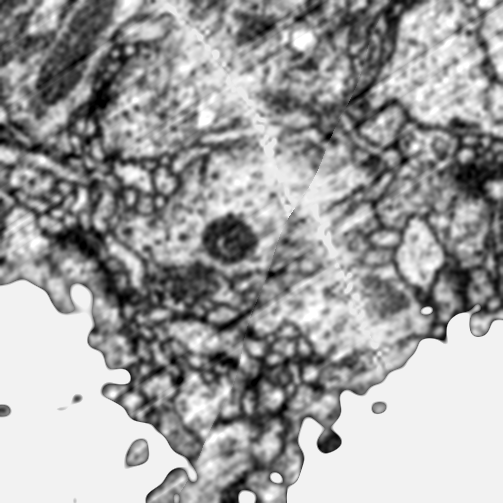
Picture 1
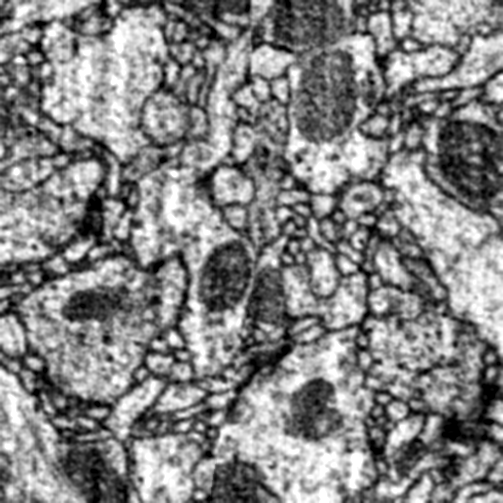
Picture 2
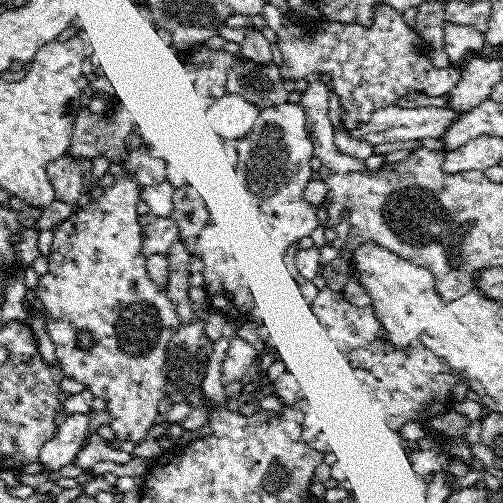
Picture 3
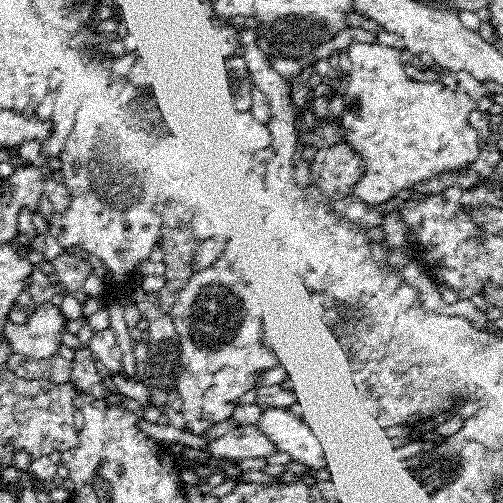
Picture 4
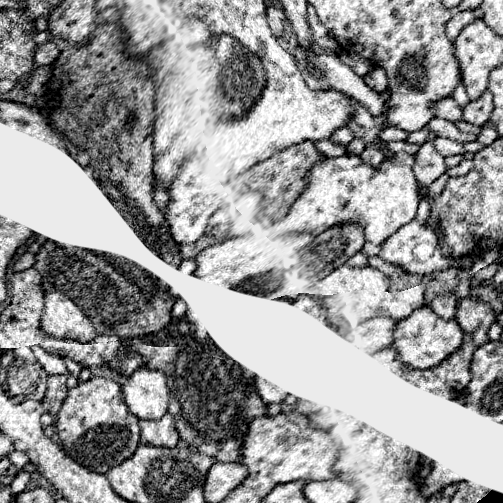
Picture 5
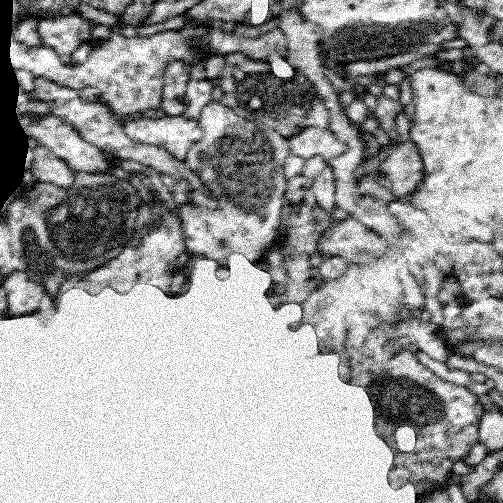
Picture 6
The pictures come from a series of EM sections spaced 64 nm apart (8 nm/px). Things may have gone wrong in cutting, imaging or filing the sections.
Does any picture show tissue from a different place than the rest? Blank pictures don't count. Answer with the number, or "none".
5

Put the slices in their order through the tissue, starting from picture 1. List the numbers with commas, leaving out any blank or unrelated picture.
1, 3, 4, 2, 6

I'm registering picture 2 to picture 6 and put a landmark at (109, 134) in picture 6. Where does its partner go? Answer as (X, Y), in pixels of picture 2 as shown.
(464, 69)

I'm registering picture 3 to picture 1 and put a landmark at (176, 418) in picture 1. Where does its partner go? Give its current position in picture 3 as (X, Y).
(355, 351)

